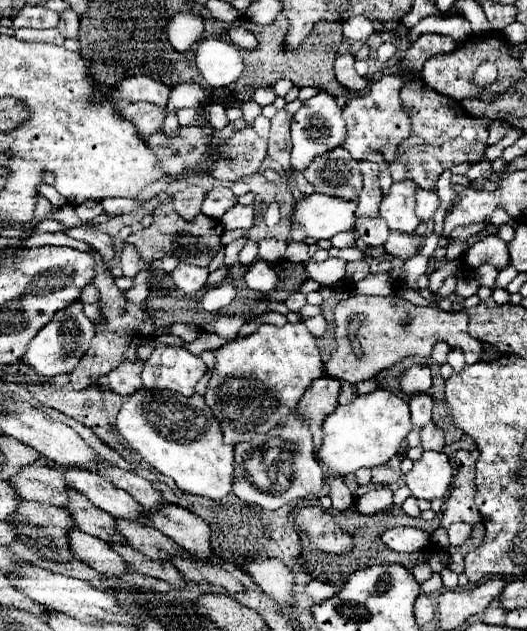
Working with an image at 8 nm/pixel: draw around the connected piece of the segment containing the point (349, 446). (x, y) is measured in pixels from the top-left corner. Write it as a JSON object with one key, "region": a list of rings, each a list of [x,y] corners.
{"region":[[[378,389],[368,395],[358,395],[352,403],[340,405],[332,415],[324,419],[324,443],[316,457],[332,473],[348,475],[360,467],[378,467],[388,463],[406,435],[412,431],[410,407],[404,399],[386,389]]]}

